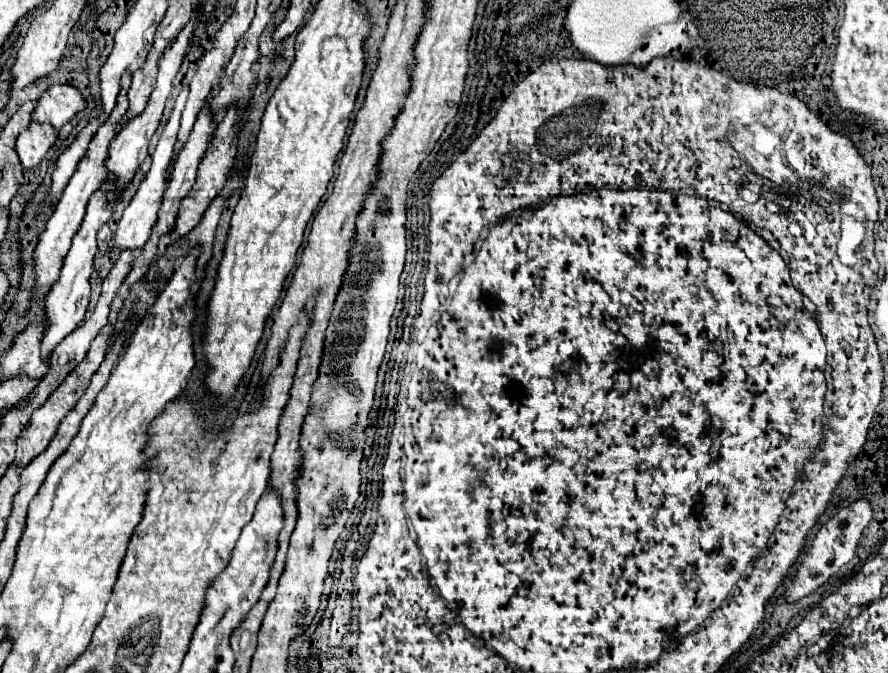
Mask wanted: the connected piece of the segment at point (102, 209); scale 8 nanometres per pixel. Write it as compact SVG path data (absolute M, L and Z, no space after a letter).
M108 178L104 186L100 186L90 202L88 202L88 210L86 210L86 216L84 216L84 222L80 226L80 230L74 234L72 238L72 246L64 258L64 264L62 264L62 270L60 270L60 278L54 282L52 290L46 294L46 314L48 314L48 330L44 334L44 340L42 340L42 352L48 354L52 352L52 348L56 344L60 344L70 332L76 330L76 326L82 322L84 314L86 314L86 308L88 308L88 302L90 302L90 276L94 272L94 258L96 258L96 234L98 230L112 220L112 214L114 214L114 208L118 204L118 200L122 198L118 194L116 200L108 200L108 192L118 192L120 188L116 186L116 180L114 178Z

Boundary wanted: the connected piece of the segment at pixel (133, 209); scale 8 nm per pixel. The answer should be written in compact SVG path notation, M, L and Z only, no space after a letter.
M184 86L174 102L174 108L172 108L172 114L170 114L170 120L156 144L156 150L152 154L152 166L150 166L150 172L146 174L146 178L142 180L136 196L132 198L132 202L128 204L128 208L124 210L120 222L118 222L118 230L114 234L114 238L110 240L110 246L118 246L120 250L136 250L136 248L142 248L146 244L146 240L150 238L150 230L154 228L156 220L158 220L158 210L162 206L162 200L164 200L164 192L166 192L166 182L170 180L170 174L172 174L172 168L174 168L174 144L176 144L176 134L178 134L178 128L180 128L180 114L184 110L184 104L186 104L186 98L188 98L188 86Z

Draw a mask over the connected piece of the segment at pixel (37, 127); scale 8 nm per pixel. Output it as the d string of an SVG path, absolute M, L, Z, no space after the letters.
M32 122L30 128L18 136L18 142L16 142L16 152L24 168L40 166L42 158L56 144L56 140L58 140L56 128L52 128L50 124Z

